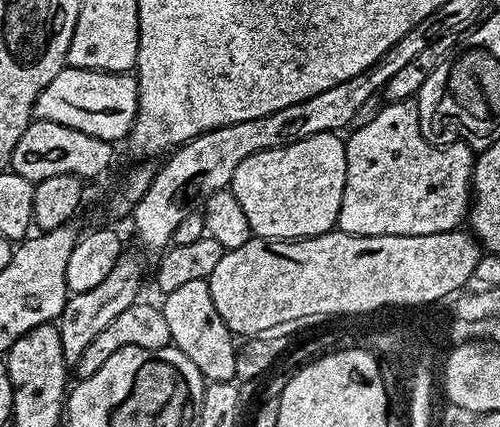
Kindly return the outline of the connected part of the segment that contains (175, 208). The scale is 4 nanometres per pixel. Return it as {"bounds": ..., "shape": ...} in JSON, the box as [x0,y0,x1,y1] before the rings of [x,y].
{"bounds":[132,21,434,256],"shape":[[[432,21],[415,24],[415,28],[411,28],[411,32],[407,32],[407,36],[403,36],[403,40],[391,47],[374,66],[359,72],[359,76],[351,76],[351,80],[343,80],[343,84],[335,84],[335,88],[327,88],[327,92],[319,92],[319,96],[279,108],[279,112],[259,116],[257,120],[243,120],[208,130],[176,147],[164,159],[166,162],[156,167],[147,192],[143,192],[136,206],[132,207],[133,226],[141,241],[140,249],[150,250],[154,256],[160,255],[172,243],[175,228],[179,228],[183,216],[196,207],[193,206],[196,202],[197,205],[204,203],[215,191],[226,189],[233,181],[235,168],[247,156],[286,146],[319,132],[344,131],[358,107],[373,94],[381,94],[387,80],[391,80],[395,72],[402,70],[410,60],[415,60],[415,56],[419,56],[419,52],[434,41],[433,25]]]}

